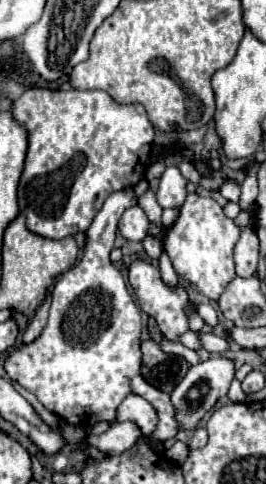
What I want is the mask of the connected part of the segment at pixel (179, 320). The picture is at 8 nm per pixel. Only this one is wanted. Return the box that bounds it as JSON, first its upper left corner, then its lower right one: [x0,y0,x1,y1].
[129,261,189,341]

